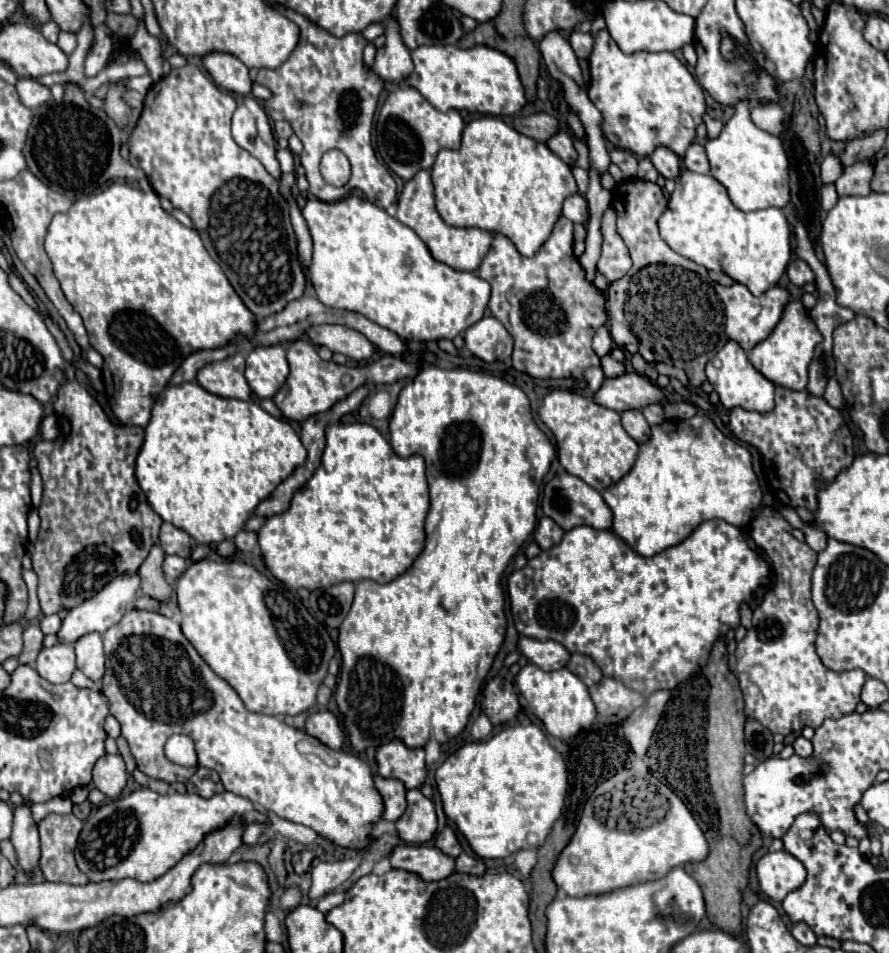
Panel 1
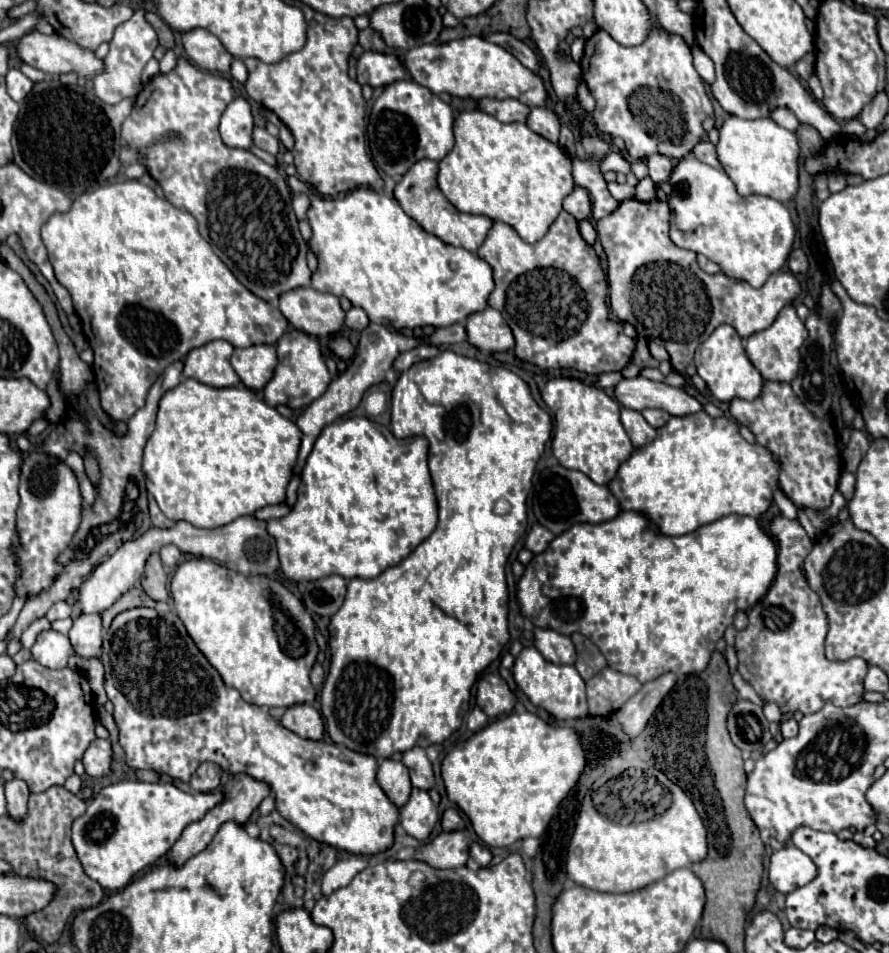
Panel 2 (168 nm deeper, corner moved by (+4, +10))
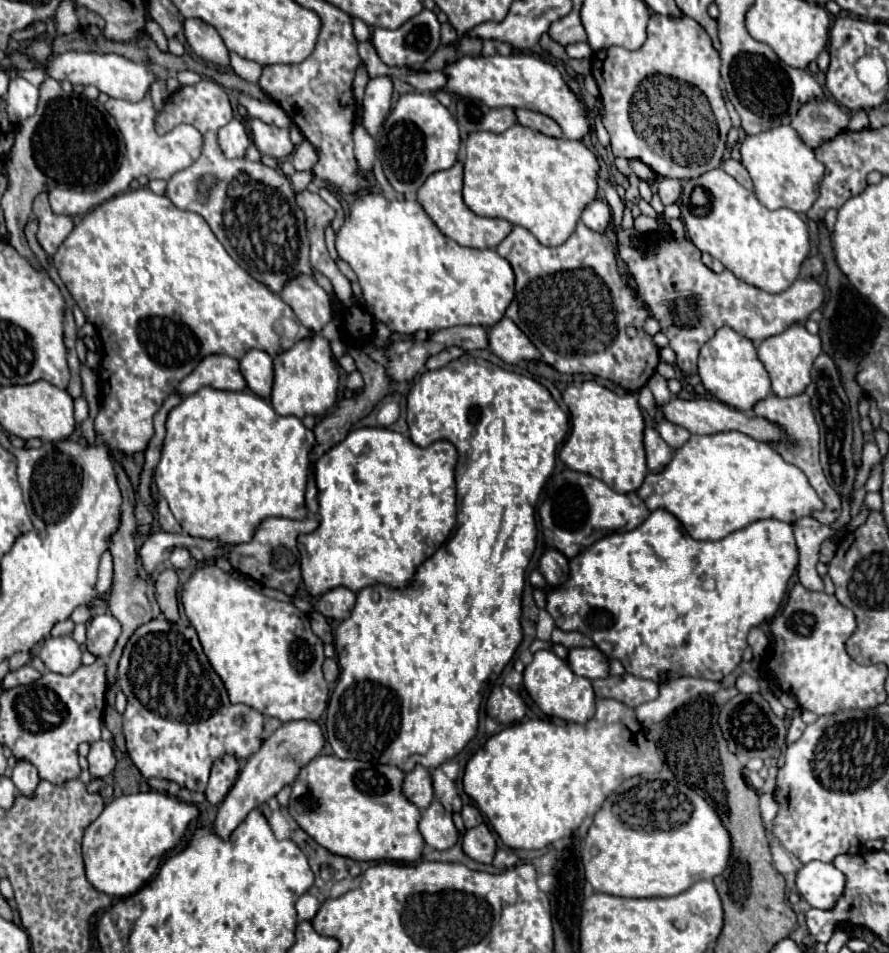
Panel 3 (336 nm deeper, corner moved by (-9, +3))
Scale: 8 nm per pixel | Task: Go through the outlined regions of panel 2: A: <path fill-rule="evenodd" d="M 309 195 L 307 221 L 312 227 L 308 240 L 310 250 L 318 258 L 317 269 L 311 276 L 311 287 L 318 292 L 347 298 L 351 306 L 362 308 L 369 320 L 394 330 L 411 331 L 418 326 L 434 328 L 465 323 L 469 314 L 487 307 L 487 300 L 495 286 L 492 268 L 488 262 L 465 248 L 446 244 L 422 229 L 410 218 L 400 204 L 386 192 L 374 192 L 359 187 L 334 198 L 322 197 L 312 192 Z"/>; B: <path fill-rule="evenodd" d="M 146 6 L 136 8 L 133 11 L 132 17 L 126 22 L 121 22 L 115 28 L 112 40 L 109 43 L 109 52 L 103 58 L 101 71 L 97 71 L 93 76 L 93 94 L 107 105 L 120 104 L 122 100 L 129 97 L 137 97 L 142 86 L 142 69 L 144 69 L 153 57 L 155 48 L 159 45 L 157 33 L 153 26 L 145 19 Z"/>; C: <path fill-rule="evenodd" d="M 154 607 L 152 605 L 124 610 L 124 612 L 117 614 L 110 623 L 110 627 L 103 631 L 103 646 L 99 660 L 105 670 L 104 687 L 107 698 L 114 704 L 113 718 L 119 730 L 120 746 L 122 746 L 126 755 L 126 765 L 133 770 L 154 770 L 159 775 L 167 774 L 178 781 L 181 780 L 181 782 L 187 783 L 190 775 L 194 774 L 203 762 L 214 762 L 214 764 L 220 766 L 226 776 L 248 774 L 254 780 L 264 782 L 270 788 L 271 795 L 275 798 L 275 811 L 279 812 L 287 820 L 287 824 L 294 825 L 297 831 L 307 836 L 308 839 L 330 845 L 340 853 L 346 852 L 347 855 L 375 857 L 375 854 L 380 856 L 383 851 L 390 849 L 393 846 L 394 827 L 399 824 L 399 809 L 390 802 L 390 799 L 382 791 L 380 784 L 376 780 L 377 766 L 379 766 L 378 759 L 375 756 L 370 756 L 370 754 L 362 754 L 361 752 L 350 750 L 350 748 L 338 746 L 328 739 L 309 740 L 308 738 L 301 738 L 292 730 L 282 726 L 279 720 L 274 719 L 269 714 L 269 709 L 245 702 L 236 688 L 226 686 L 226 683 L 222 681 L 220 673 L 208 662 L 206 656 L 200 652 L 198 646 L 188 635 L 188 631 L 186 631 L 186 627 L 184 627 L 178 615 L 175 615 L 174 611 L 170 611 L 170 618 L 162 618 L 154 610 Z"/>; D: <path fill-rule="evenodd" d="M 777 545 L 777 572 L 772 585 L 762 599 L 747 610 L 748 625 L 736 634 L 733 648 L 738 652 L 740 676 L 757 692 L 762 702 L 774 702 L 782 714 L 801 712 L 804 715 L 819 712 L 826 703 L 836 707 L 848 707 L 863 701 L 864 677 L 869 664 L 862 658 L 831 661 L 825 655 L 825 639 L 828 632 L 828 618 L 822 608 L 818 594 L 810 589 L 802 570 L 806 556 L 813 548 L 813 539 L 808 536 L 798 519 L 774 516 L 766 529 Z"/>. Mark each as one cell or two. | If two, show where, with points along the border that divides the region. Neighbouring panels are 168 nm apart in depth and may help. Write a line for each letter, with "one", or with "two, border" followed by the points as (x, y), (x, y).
A: one
B: one
C: one
D: one

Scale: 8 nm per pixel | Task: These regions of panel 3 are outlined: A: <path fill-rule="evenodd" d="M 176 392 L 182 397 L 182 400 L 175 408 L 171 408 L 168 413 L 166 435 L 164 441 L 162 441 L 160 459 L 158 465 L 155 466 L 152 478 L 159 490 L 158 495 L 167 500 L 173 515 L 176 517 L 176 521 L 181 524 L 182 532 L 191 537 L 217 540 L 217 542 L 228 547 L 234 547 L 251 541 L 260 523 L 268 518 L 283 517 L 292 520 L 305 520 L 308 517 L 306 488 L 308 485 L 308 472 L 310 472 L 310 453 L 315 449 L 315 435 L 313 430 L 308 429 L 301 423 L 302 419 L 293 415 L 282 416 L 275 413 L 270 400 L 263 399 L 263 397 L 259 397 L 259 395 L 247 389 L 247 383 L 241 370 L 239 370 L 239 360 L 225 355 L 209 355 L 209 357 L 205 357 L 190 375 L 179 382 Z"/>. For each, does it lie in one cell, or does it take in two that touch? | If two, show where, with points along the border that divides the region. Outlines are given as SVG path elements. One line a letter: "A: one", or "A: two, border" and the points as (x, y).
A: two, border (246, 389), (235, 391), (223, 390), (207, 385), (182, 398)

